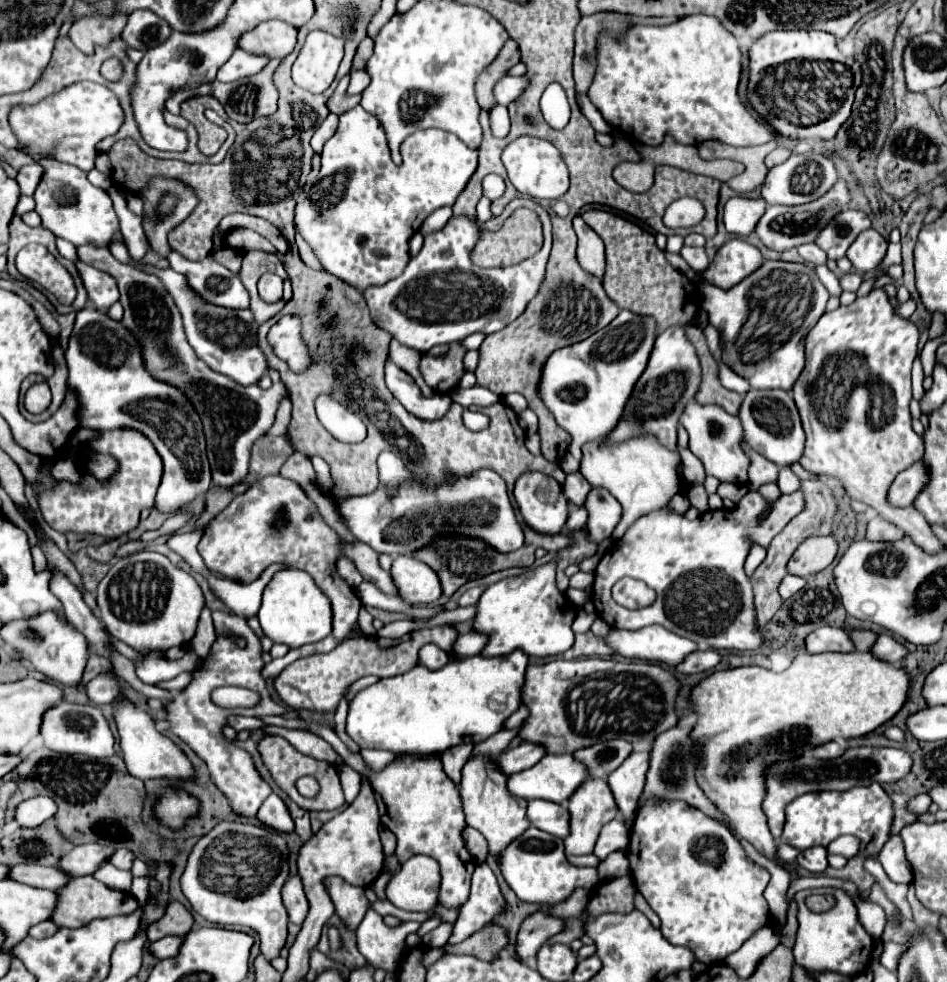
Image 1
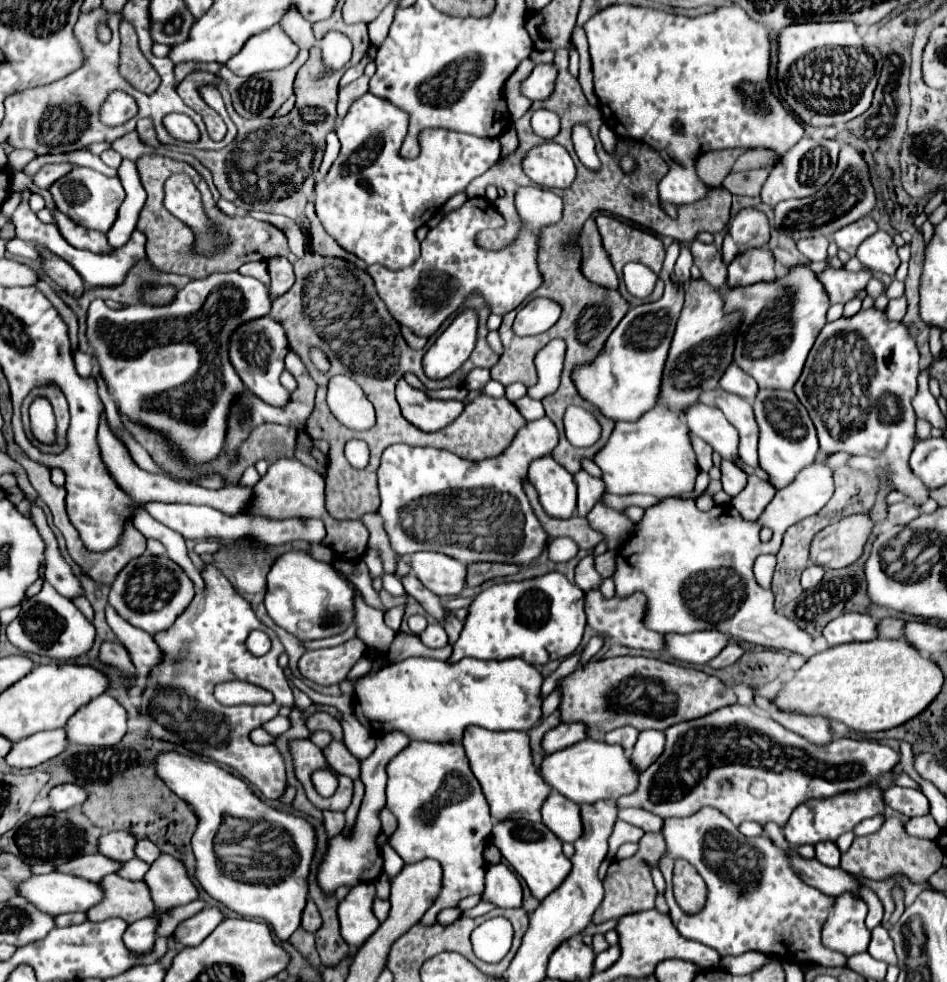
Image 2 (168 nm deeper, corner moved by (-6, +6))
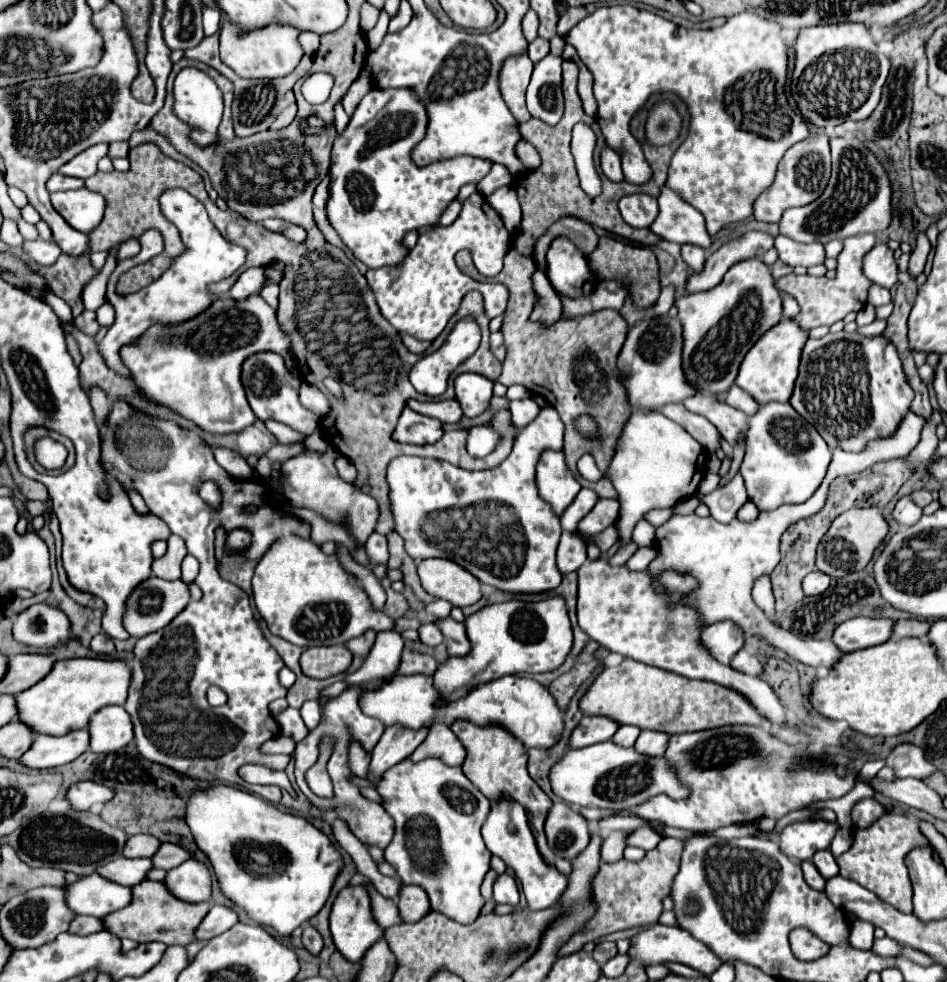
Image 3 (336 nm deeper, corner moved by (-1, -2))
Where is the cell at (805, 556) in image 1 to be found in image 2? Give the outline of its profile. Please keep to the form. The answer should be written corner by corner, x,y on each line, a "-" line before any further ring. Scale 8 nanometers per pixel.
851,514
823,528
811,544
811,562
823,568
845,568
863,556
875,522
869,514

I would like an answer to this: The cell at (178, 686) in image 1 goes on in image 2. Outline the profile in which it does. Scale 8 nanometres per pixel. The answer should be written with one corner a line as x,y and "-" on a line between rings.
103,642
101,650
99,650
99,658
103,660
103,664
113,666
113,668
129,674
129,676
135,674
135,666
129,660
129,652
119,642

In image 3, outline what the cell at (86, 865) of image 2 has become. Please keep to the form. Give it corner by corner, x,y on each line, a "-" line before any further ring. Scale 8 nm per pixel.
116,858
104,866
96,868
96,874
102,878
122,884
122,886
134,886
138,884
144,874
152,868
150,858
138,858
138,860
126,860
126,858

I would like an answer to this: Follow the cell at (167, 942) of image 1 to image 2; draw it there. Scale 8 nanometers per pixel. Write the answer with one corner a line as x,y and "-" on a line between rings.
203,908
197,916
181,922
175,930
175,938
183,946
197,946
207,938
223,920
223,912
219,908

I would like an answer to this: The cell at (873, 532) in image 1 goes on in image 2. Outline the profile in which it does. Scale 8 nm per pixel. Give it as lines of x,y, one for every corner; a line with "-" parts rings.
897,502
889,506
887,520
891,524
909,524
917,516
919,516
919,506
913,506
909,502

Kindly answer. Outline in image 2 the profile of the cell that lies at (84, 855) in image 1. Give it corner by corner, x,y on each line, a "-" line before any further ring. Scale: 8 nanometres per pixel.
109,832
99,840
99,852
111,860
127,862
135,858
137,838
131,832

